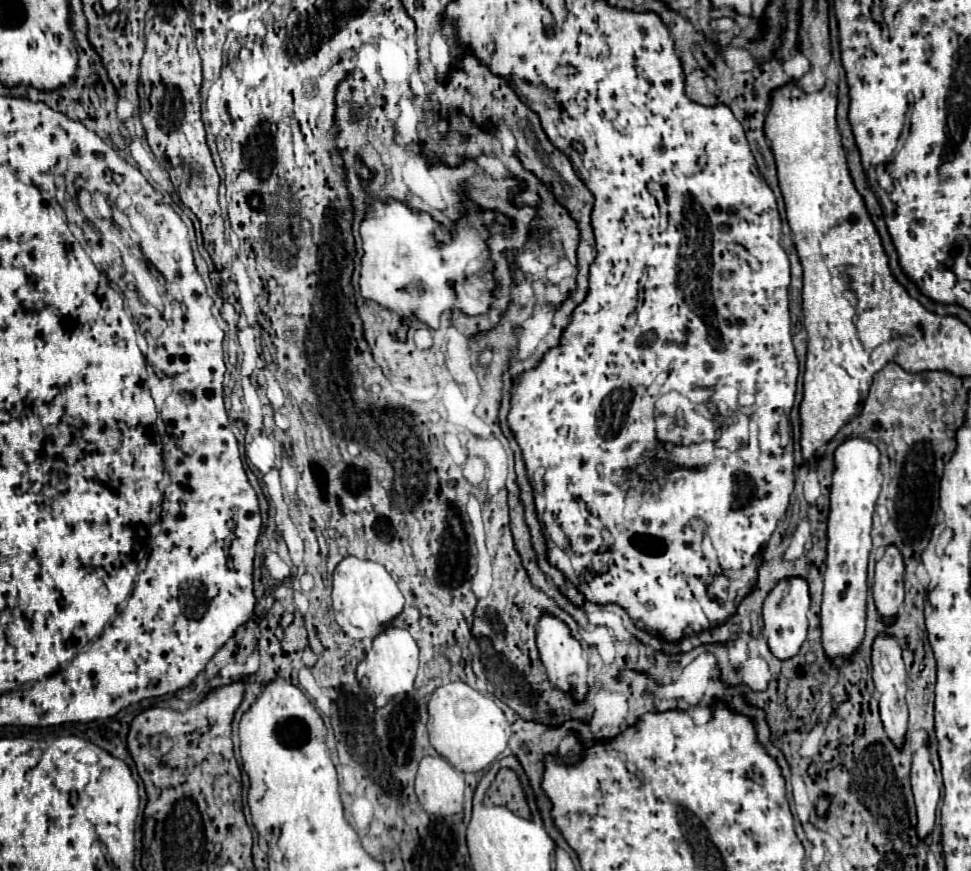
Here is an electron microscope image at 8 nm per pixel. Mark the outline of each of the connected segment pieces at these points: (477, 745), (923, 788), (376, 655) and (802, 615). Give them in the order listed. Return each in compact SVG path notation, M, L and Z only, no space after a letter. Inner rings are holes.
M462 681L438 687L428 701L428 715L428 733L432 747L458 771L478 773L490 767L508 745L510 723L504 717L504 711L490 697L474 691ZM478 715L486 715L486 723L480 723Z
M928 739L912 755L912 791L916 799L916 811L918 811L916 833L920 839L924 839L934 829L936 810L941 796L940 787L936 785L936 773L930 761Z
M390 625L374 637L372 649L366 653L364 661L358 665L356 679L358 679L360 687L370 695L372 703L376 707L380 707L386 703L386 699L390 699L394 695L410 693L414 687L416 673L418 673L418 645L414 641L414 637L406 629Z
M786 577L776 583L776 587L768 593L764 601L764 635L768 639L770 651L778 659L788 659L798 653L808 633L808 609L810 609L810 593L808 581L804 577Z

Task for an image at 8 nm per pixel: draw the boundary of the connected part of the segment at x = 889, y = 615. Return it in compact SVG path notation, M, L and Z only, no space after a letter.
M888 545L884 557L876 563L876 577L872 585L876 607L886 623L894 621L900 605L904 603L904 569L902 553L898 553L894 545Z

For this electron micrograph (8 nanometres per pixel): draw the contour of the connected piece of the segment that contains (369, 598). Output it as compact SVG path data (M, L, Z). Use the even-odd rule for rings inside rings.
M344 557L338 563L334 571L332 599L334 599L336 623L342 627L342 631L348 637L354 637L354 639L374 637L404 607L404 595L400 593L390 573L374 561L360 561L356 557Z

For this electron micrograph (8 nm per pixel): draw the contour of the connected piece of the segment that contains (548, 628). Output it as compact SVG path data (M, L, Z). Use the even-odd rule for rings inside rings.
M542 613L538 619L538 631L536 631L536 645L540 651L540 659L548 671L548 679L552 681L552 685L556 685L558 689L570 693L574 699L584 699L586 691L588 691L588 683L586 683L586 673L588 673L588 663L586 657L582 653L580 641L576 641L570 633L570 627L558 619L552 613Z

